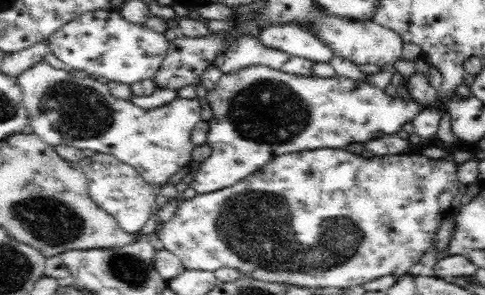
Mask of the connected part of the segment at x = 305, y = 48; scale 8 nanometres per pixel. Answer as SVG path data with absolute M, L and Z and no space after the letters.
M282 24L264 28L257 36L258 42L270 50L280 50L290 56L298 56L313 63L330 62L332 51L299 24Z

